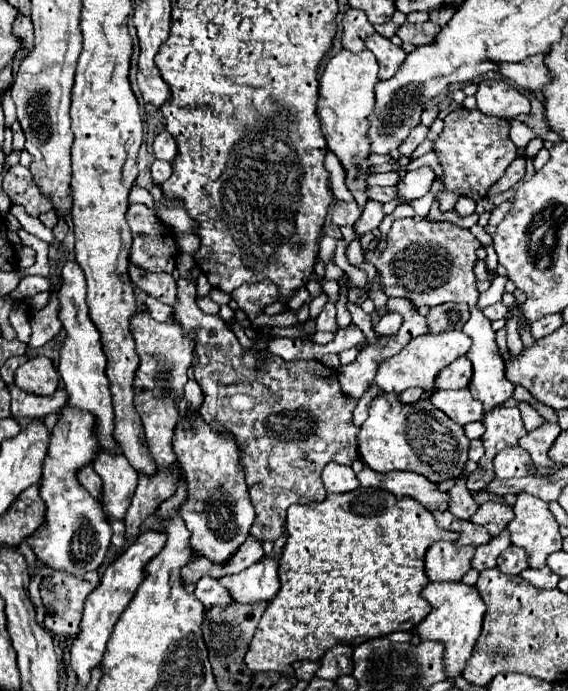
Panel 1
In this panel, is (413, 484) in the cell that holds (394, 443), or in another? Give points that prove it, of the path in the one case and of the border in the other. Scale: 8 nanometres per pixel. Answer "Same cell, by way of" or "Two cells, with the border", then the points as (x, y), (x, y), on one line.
Two cells, with the border (365, 464), (371, 467), (373, 471), (377, 471), (377, 473), (390, 473), (396, 470), (410, 471), (423, 475), (432, 484), (436, 484)

